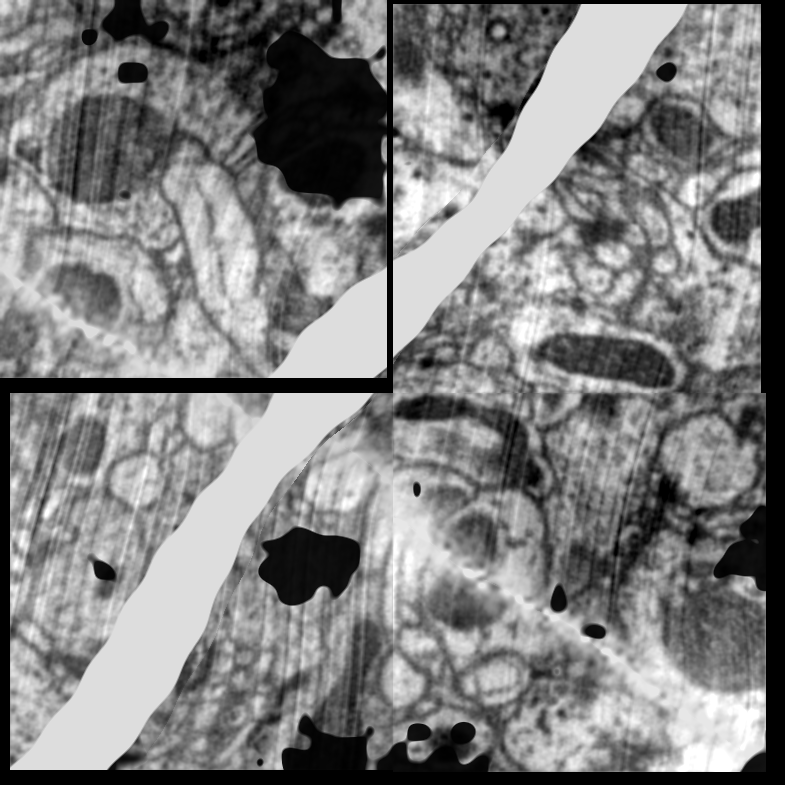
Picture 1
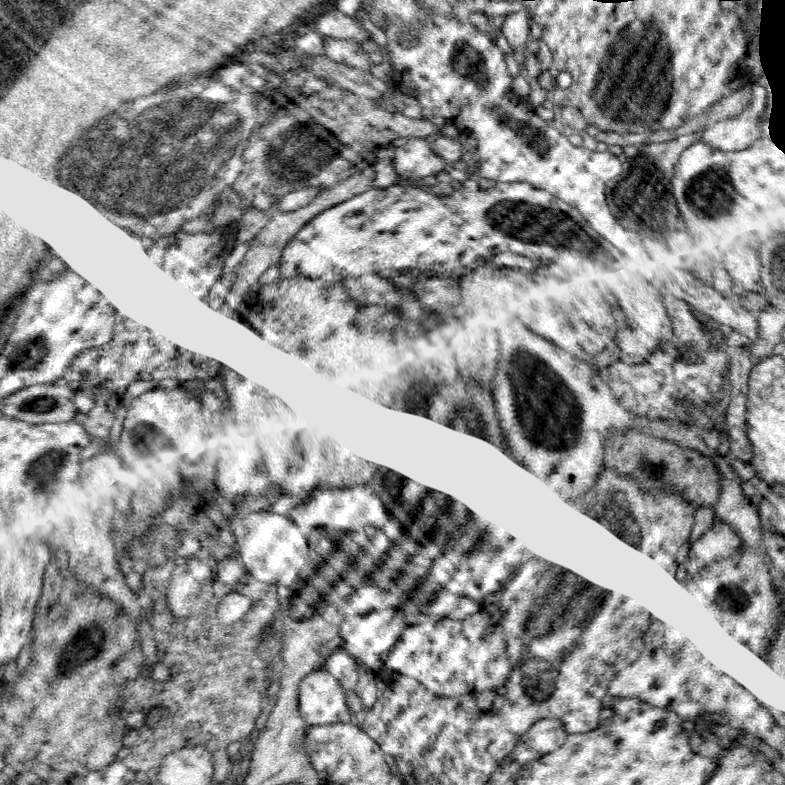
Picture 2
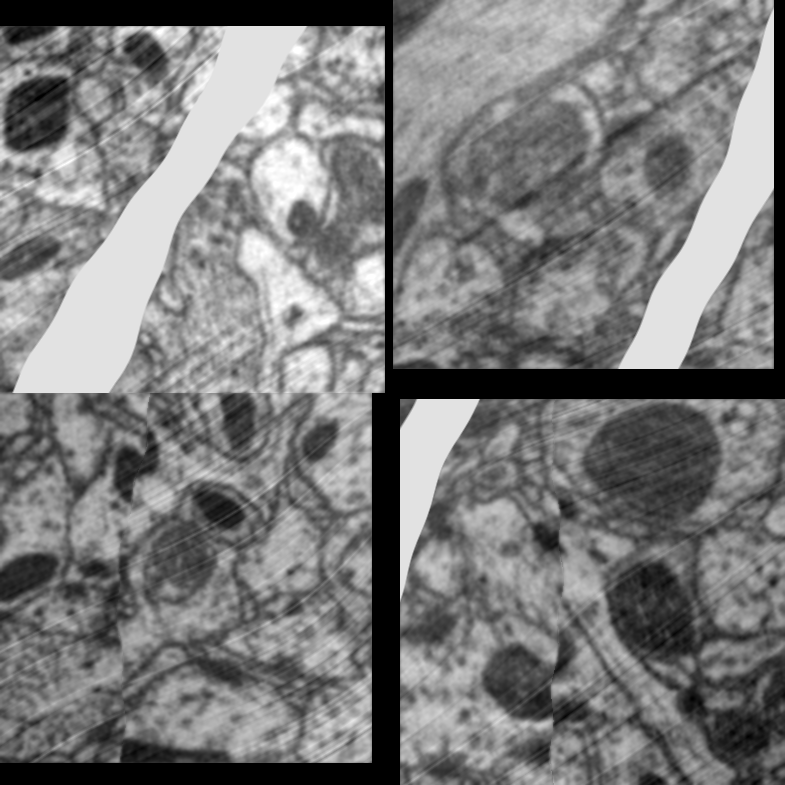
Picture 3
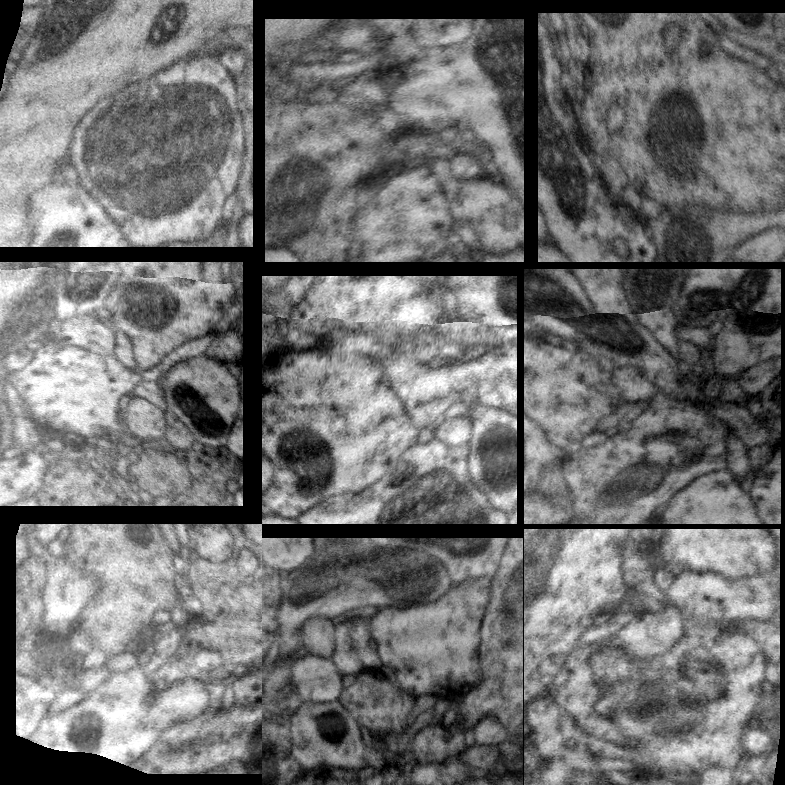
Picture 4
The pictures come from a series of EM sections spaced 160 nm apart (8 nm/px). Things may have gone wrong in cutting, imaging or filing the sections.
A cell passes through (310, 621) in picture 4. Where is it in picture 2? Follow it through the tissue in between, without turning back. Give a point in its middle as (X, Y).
(344, 667)

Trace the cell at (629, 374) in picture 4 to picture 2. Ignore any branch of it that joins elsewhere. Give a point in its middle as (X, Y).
(641, 302)

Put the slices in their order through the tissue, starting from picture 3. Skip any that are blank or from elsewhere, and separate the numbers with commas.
3, 2, 4, 1

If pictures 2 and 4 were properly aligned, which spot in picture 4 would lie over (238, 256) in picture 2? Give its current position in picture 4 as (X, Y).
(222, 276)

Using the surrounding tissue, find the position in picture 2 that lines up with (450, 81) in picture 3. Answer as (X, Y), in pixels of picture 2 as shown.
(83, 106)

